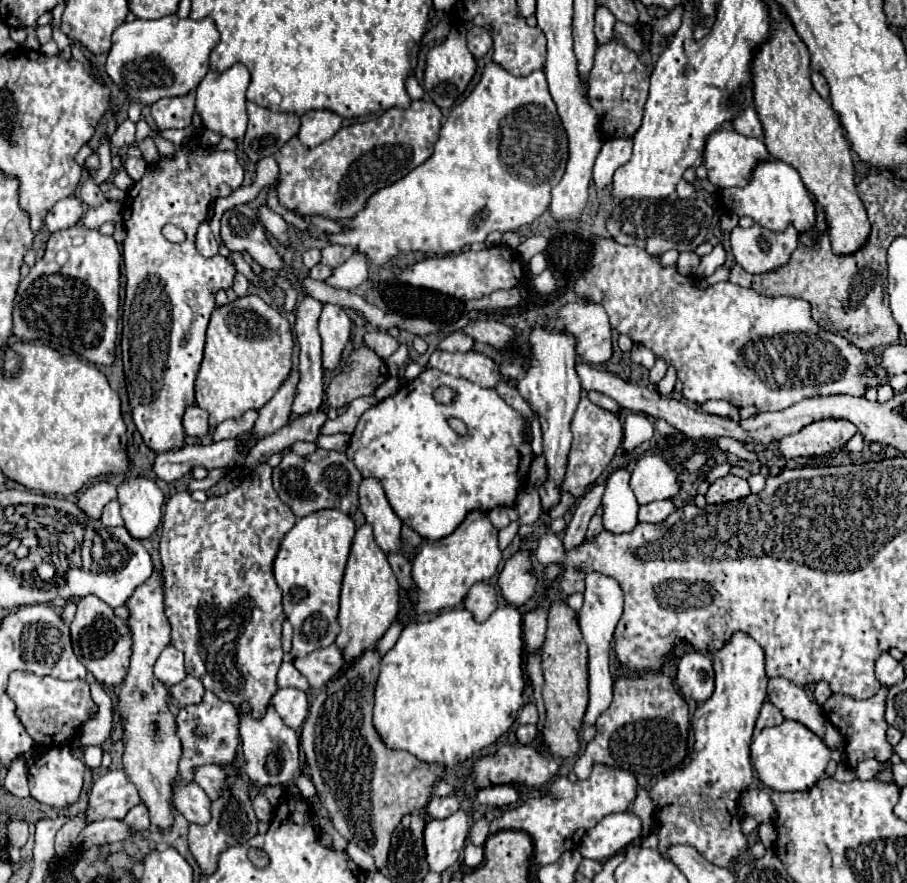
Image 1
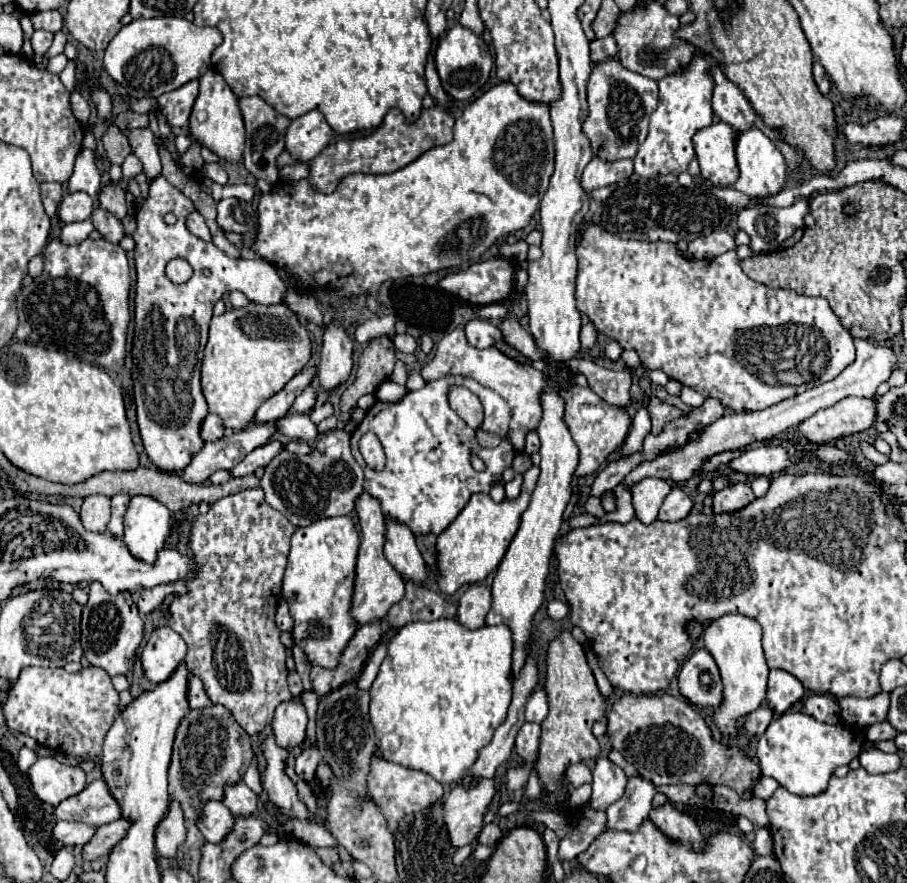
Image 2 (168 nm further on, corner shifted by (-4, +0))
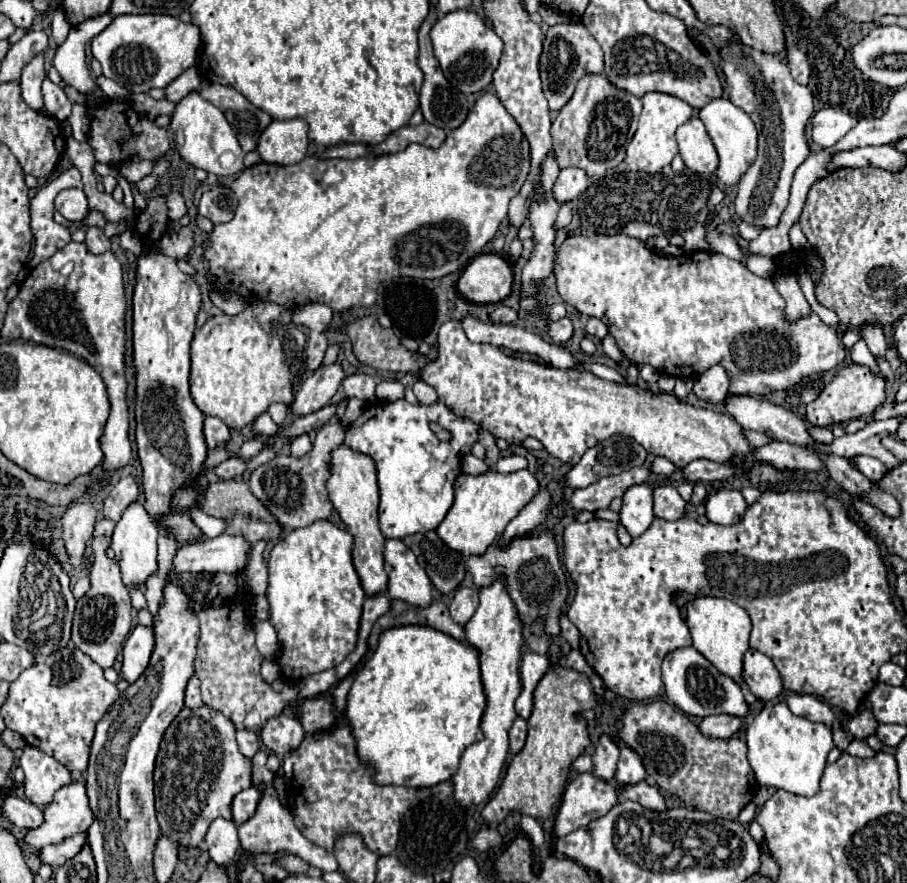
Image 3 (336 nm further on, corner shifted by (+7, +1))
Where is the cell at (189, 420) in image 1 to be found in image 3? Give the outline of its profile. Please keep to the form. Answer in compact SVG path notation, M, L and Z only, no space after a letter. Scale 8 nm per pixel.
M205 416L203 434L209 448L215 448L217 444L227 444L229 440L229 428L215 416Z

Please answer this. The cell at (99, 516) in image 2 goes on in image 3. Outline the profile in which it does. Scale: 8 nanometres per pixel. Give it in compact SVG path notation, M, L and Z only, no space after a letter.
M75 502L67 508L61 522L69 560L73 566L81 566L85 548L93 538L93 530L97 524L97 508L91 502Z

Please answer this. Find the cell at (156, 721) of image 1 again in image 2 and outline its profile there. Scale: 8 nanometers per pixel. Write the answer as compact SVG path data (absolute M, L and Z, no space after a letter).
M170 801L170 809L164 821L160 821L156 831L158 855L164 859L176 859L176 853L184 841L186 841L186 827L184 827L182 809L180 805L176 805L176 801Z

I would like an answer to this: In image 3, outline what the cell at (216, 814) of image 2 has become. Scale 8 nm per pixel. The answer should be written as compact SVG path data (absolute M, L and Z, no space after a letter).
M225 818L213 820L205 834L205 846L209 850L211 860L215 860L221 866L227 866L229 862L235 860L239 852L237 826Z

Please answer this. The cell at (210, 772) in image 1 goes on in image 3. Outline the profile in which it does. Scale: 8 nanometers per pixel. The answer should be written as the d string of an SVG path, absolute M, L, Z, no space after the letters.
M247 788L247 790L241 790L235 798L233 798L233 804L231 804L231 814L233 814L233 822L237 826L241 826L245 820L249 820L257 808L257 802L259 802L261 794L257 792L257 788Z

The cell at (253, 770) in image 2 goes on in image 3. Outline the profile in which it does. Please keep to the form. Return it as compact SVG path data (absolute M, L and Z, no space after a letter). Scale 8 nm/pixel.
M239 730L239 732L237 732L237 742L239 742L239 752L241 752L245 758L249 758L249 760L251 760L251 758L259 752L259 748L261 748L259 738L255 736L253 730Z

